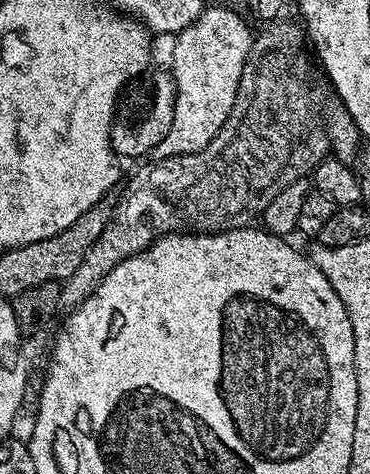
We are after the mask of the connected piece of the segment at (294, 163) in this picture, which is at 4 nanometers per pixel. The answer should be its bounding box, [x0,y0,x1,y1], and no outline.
[61,19,330,307]

